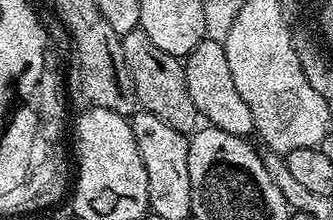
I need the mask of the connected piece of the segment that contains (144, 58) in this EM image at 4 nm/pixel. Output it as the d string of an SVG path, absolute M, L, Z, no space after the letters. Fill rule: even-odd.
M139 29L122 36L120 44L126 57L126 69L130 69L130 77L134 81L137 104L143 110L154 113L154 117L162 117L170 129L178 129L178 133L191 136L201 118L194 100L190 98L190 89L186 89L183 62L177 56L158 49L158 45L154 45L154 41L150 41L150 37Z

